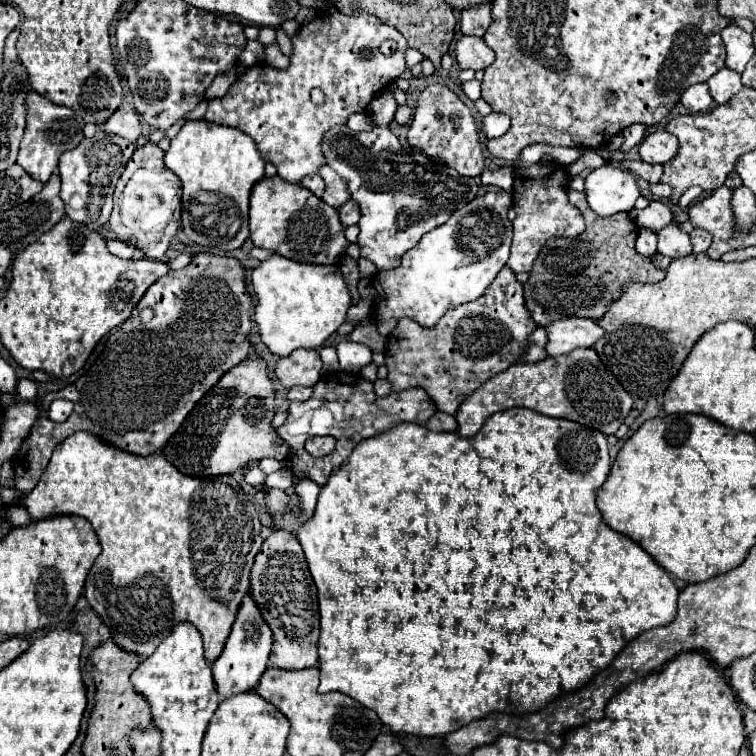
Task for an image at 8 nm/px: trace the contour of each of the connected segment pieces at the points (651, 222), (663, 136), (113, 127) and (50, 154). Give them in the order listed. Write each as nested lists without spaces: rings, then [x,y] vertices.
[[[655,199],[655,201],[649,203],[649,207],[645,207],[643,211],[637,213],[635,223],[637,223],[639,227],[649,227],[649,229],[657,231],[659,227],[667,225],[667,221],[671,221],[671,219],[673,219],[671,207],[669,207],[665,201]]]
[[[655,131],[639,145],[639,155],[645,163],[667,163],[677,153],[677,137],[667,131]]]
[[[123,103],[121,109],[117,109],[117,113],[113,113],[113,117],[109,117],[109,121],[101,125],[101,131],[121,135],[127,141],[135,143],[141,135],[141,123],[135,115],[135,109],[129,103]]]
[[[29,93],[27,99],[27,127],[25,127],[25,135],[21,141],[21,149],[19,149],[19,157],[17,163],[37,181],[45,183],[57,169],[59,157],[77,147],[79,141],[85,137],[83,135],[83,127],[85,121],[81,121],[81,117],[77,117],[77,113],[73,113],[69,107],[65,105],[53,105],[49,99],[41,97],[39,93]]]

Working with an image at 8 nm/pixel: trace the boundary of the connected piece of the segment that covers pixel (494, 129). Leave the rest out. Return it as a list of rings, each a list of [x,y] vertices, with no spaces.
[[[489,113],[487,117],[483,117],[483,133],[489,137],[489,139],[493,139],[493,137],[499,137],[499,135],[503,135],[507,129],[509,129],[509,125],[511,125],[511,117],[509,115],[505,115],[505,113]]]

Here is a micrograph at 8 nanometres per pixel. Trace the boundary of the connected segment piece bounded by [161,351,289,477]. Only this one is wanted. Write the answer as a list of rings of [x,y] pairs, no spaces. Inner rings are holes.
[[[251,351],[251,355],[229,373],[225,373],[217,385],[201,397],[201,401],[187,415],[179,431],[161,449],[165,457],[185,475],[215,477],[231,475],[251,461],[273,457],[277,461],[289,455],[289,445],[281,441],[271,425],[275,415],[275,389],[267,375],[267,361]]]

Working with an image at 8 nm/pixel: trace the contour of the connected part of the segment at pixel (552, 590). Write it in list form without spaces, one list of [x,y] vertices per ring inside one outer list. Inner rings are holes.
[[[513,407],[511,411],[499,411],[495,415],[491,415],[483,429],[473,437],[459,437],[459,433],[433,433],[421,425],[413,425],[413,423],[399,423],[393,429],[365,439],[361,441],[353,453],[349,455],[349,459],[331,473],[329,481],[323,485],[319,499],[317,499],[317,507],[315,513],[309,521],[305,521],[297,533],[299,543],[303,545],[303,553],[305,559],[309,563],[311,569],[311,577],[319,589],[319,613],[321,613],[321,635],[319,635],[319,671],[321,671],[321,685],[319,685],[319,693],[329,693],[329,691],[341,691],[353,699],[357,699],[361,705],[373,709],[379,719],[393,731],[393,733],[411,733],[411,735],[419,735],[419,737],[435,737],[435,735],[447,735],[453,733],[457,729],[461,729],[461,725],[467,725],[475,719],[483,719],[485,715],[493,713],[493,711],[501,711],[501,713],[529,713],[529,711],[537,711],[541,707],[545,707],[549,701],[553,701],[555,697],[569,693],[581,685],[585,685],[593,673],[605,669],[609,665],[609,661],[615,659],[615,655],[631,641],[635,639],[639,633],[649,631],[653,627],[659,625],[667,625],[675,619],[677,613],[677,587],[673,583],[673,579],[669,577],[669,573],[665,573],[665,569],[661,569],[651,557],[649,553],[645,553],[635,541],[631,541],[629,537],[615,533],[613,529],[609,529],[603,523],[603,517],[595,505],[595,497],[597,491],[601,489],[601,485],[605,483],[607,475],[611,469],[611,461],[609,461],[609,443],[607,437],[601,431],[585,431],[581,429],[577,423],[567,421],[567,419],[553,419],[529,409],[519,409]]]

